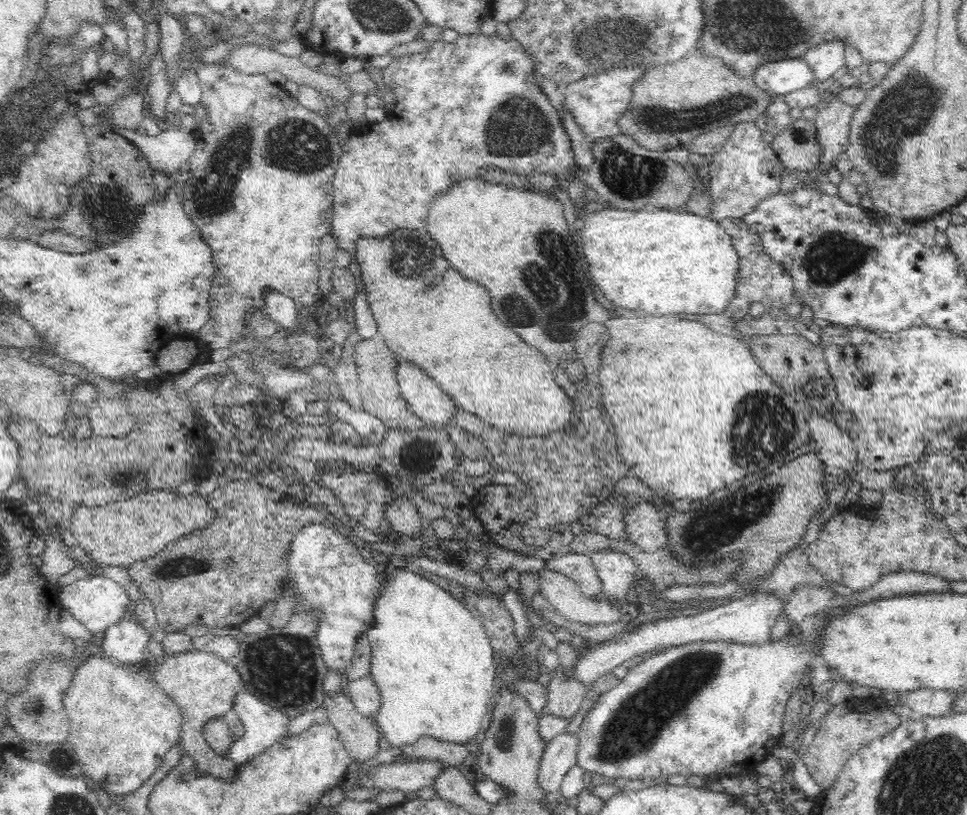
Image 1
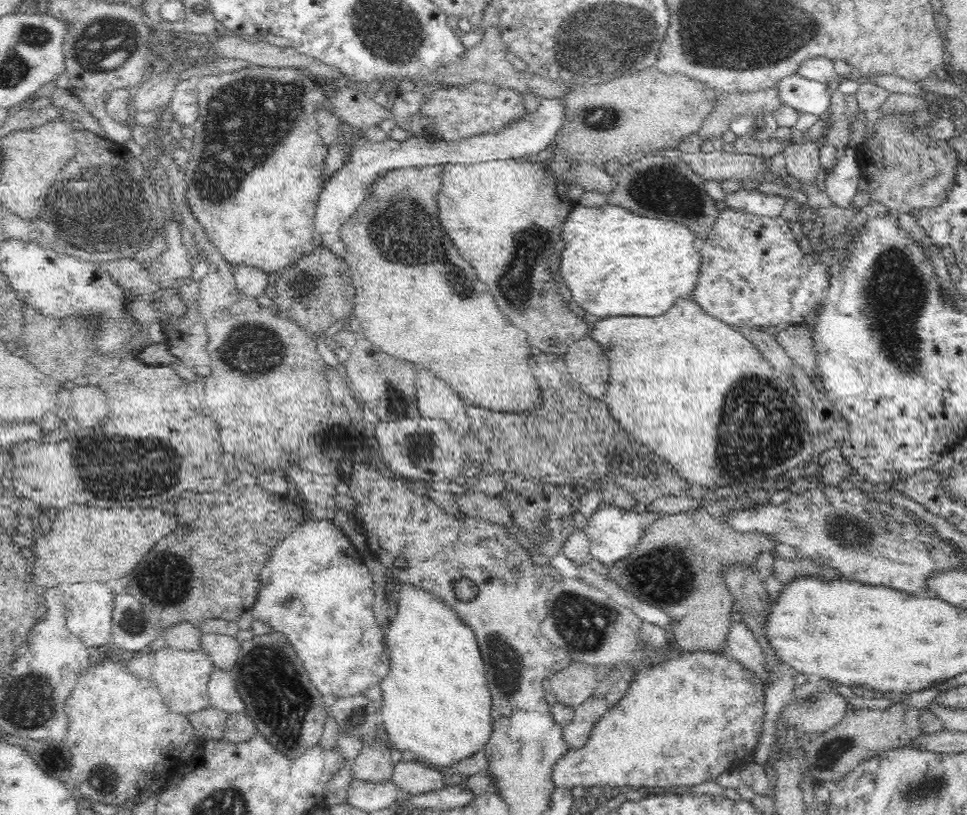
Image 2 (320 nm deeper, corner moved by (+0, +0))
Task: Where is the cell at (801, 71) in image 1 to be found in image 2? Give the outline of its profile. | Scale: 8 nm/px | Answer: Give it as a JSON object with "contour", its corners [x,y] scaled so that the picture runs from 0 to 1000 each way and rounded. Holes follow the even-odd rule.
{"contour":[[[823,88],[809,96],[802,107],[810,128],[822,133],[827,139],[851,145],[858,135],[859,110],[856,102],[829,96]]]}

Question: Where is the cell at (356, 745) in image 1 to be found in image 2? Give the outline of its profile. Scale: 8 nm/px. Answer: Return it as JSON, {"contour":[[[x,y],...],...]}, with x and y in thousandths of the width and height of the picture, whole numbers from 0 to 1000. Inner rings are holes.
{"contour":[[[393,909],[376,915],[361,939],[364,955],[376,960],[401,960],[408,939],[403,931],[403,918]]]}

